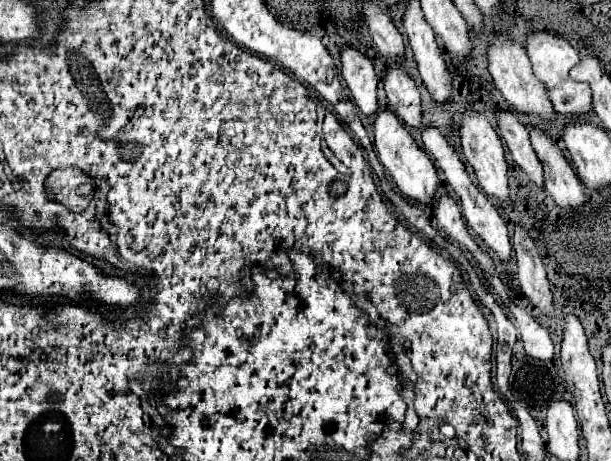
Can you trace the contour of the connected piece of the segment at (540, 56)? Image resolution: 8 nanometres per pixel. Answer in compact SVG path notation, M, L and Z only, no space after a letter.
M537 32L537 34L527 38L527 56L529 56L531 64L533 64L535 76L549 88L549 96L551 96L553 106L555 106L557 112L569 116L571 120L581 120L591 112L593 94L591 94L589 84L575 82L569 76L569 70L575 64L579 64L579 52L569 42L565 42L559 36L547 34L547 32Z

